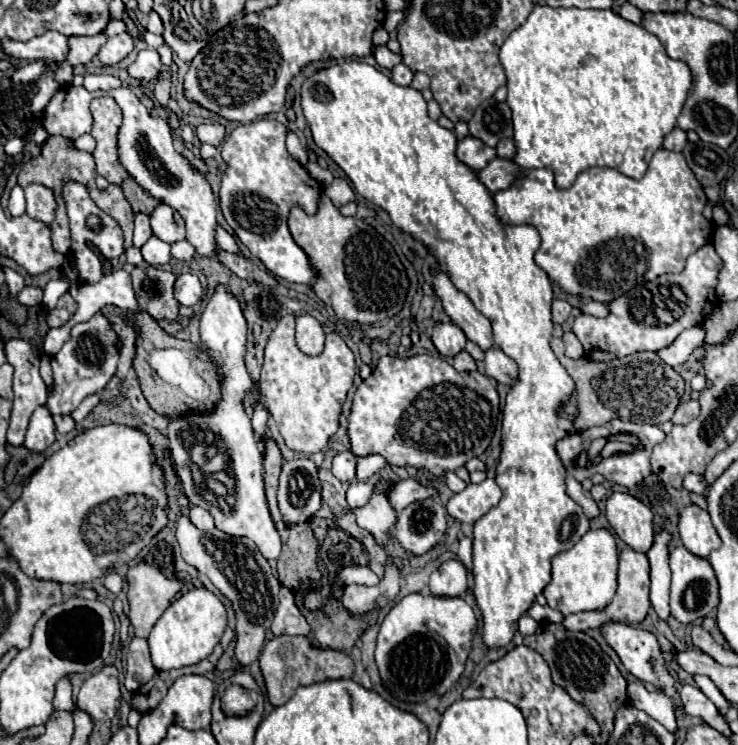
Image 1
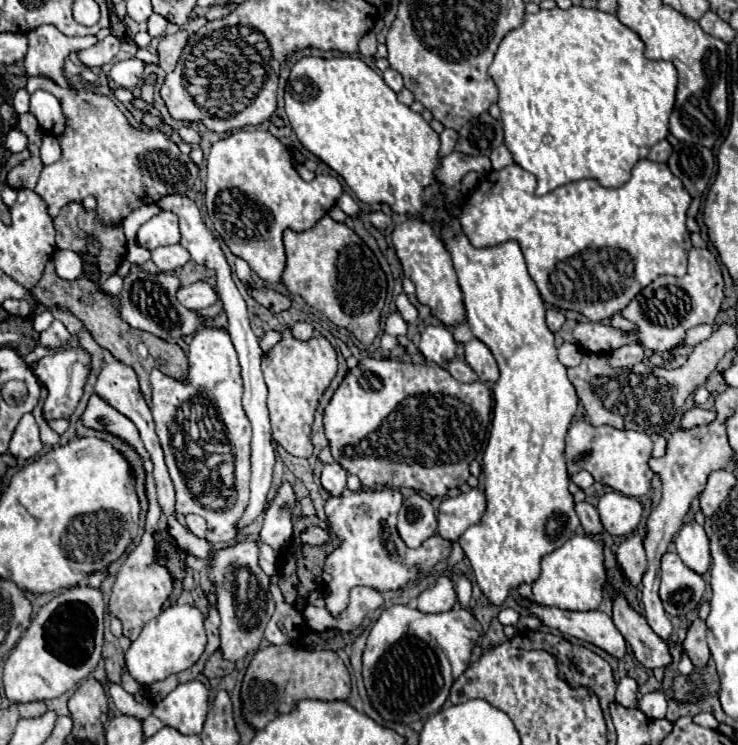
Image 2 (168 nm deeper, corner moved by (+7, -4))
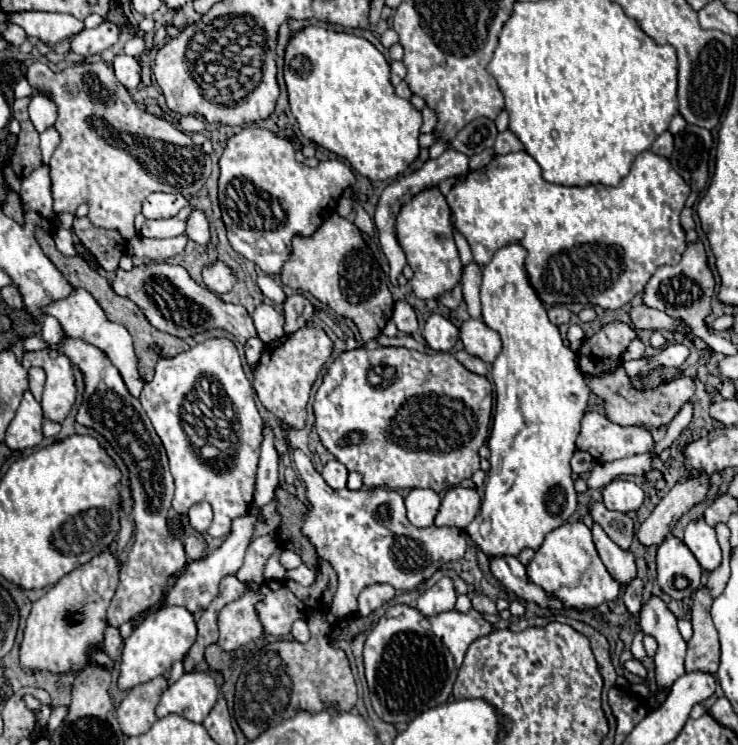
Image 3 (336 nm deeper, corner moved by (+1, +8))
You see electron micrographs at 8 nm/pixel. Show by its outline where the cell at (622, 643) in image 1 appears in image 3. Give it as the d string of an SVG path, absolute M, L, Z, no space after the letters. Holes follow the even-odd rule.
M499 556L499 558L489 558L491 574L511 592L515 592L519 598L527 602L535 602L543 608L563 608L563 602L557 598L547 596L539 586L531 584L527 580L525 566L515 558L515 556Z

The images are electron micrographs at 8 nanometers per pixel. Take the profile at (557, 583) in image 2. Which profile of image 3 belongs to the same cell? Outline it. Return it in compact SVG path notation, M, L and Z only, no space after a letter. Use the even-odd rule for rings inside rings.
M567 522L549 532L533 560L527 564L527 576L549 596L559 598L567 608L579 612L589 612L603 602L615 600L621 592L619 582L603 566L591 540L591 530L583 522Z

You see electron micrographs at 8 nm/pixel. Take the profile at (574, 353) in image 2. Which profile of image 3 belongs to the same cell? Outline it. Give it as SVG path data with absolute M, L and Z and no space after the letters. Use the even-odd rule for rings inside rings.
M571 324L571 326L569 326L569 332L567 332L567 338L569 338L569 342L571 342L571 350L573 350L573 352L577 352L577 350L581 348L583 340L585 340L585 334L583 334L581 326Z

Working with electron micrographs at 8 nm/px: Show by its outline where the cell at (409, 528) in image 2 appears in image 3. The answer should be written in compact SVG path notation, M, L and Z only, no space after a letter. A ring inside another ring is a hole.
M411 490L409 496L405 498L407 506L407 518L413 526L425 528L433 524L433 518L439 510L441 498L433 490Z

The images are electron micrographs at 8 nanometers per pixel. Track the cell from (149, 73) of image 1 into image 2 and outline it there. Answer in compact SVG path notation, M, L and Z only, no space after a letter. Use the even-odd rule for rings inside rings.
M139 58L121 60L121 62L113 64L113 68L109 70L109 78L117 86L133 90L141 82L141 78L143 78L143 68L145 68L145 62L139 60Z

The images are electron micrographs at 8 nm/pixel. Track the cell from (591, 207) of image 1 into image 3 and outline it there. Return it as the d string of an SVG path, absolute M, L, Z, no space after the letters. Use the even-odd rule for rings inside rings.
M651 150L641 152L631 164L629 174L619 186L557 186L549 184L541 176L541 166L525 152L513 152L505 156L493 156L493 160L481 168L469 172L461 182L447 194L449 208L453 208L455 228L469 242L473 262L483 268L491 262L495 250L507 244L521 244L527 250L525 270L529 284L537 292L539 300L547 306L555 304L593 304L609 310L617 310L631 298L643 292L649 278L659 266L677 264L687 248L685 230L681 228L679 214L685 206L691 188L671 168L669 160L653 154Z

